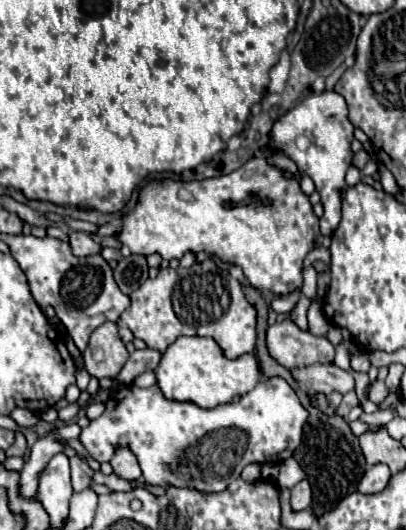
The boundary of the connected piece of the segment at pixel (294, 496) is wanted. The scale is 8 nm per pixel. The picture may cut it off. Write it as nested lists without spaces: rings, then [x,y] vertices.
[[[303,479],[291,489],[291,507],[293,511],[303,511],[309,505],[311,505],[311,485],[307,479]]]

